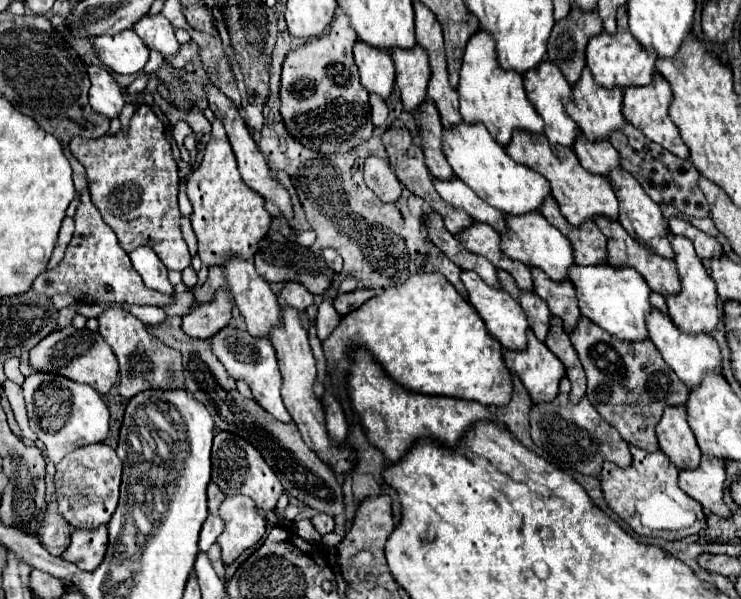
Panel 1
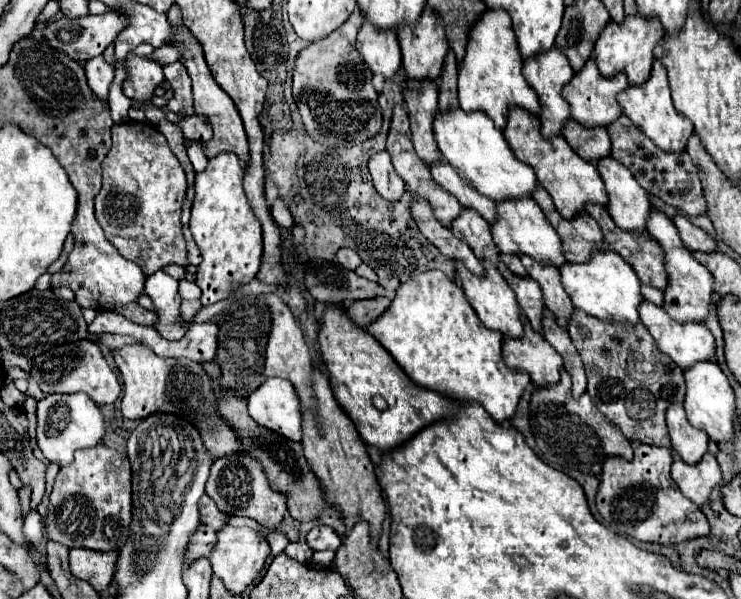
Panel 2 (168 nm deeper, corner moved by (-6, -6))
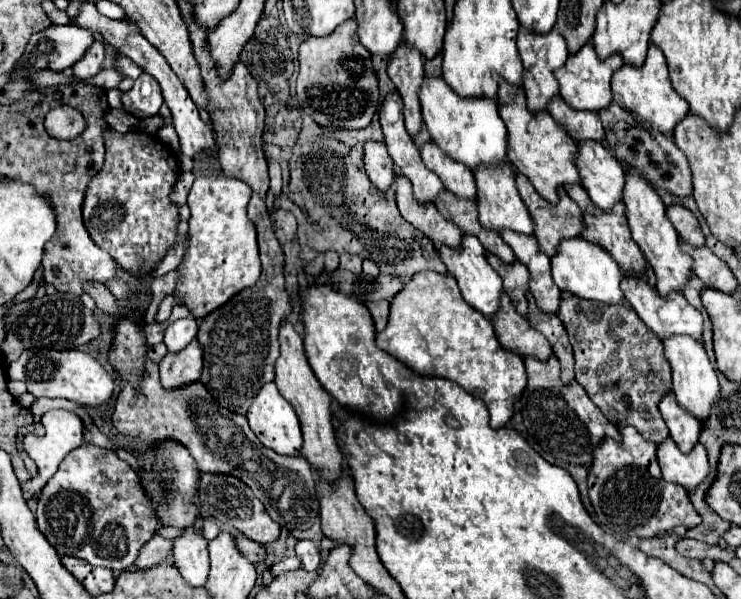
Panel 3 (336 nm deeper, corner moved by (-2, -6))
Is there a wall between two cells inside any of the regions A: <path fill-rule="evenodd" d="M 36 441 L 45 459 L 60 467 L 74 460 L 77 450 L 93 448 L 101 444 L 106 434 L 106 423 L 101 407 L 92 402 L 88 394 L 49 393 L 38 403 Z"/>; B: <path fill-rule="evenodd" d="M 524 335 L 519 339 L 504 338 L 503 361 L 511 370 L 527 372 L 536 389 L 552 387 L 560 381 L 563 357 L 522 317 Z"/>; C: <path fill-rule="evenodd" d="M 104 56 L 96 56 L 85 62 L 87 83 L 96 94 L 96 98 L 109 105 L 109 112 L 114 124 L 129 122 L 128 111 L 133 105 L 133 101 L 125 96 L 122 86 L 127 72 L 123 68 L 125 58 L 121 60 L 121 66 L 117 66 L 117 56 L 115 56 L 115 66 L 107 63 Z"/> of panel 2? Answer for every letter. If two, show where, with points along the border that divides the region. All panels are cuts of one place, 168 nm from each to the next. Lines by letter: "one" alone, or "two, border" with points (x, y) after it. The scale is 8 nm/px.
A: one
B: one
C: two, border (114, 67), (112, 80), (108, 88), (107, 102)

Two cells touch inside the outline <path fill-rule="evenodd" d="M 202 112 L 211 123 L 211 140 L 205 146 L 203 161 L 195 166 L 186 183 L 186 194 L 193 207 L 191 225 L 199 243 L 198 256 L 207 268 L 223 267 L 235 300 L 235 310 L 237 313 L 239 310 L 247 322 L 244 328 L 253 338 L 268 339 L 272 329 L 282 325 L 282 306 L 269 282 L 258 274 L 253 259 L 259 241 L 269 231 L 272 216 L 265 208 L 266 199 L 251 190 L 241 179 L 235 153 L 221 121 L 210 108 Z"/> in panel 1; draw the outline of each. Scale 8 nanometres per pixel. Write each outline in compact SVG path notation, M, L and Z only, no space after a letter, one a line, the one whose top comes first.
M210 108L202 112L211 123L211 140L207 142L201 164L195 166L187 180L187 197L193 207L191 225L197 237L198 256L207 268L224 267L232 257L243 260L254 259L259 241L264 238L272 216L265 208L261 195L251 190L241 179L235 153L227 139L227 133L221 121L213 115Z
M232 257L223 267L224 276L229 284L230 290L234 297L234 307L236 312L241 312L245 318L244 328L253 336L253 338L269 338L270 332L275 327L282 325L282 306L277 299L277 295L269 286L269 282L265 281L258 274L254 261L243 260L238 257Z

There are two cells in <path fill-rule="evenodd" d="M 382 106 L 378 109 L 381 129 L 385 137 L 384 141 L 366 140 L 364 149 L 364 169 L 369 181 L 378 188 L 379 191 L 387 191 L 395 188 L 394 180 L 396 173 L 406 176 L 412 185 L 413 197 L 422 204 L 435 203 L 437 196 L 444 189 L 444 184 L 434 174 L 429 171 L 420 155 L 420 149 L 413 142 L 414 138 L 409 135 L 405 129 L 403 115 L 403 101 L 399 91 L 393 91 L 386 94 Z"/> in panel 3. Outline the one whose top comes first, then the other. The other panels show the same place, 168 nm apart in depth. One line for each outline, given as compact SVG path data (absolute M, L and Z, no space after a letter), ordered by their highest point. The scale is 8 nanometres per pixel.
M393 91L386 95L382 106L378 109L378 116L389 156L394 162L394 169L396 170L396 173L402 174L410 180L413 197L415 197L416 200L425 205L428 205L428 203L435 203L437 196L441 190L444 189L444 184L437 177L437 174L434 174L433 171L429 171L424 162L422 162L420 149L413 142L414 138L410 136L409 132L405 129L403 115L404 107L399 91Z
M366 140L363 149L364 169L369 181L379 191L395 188L396 170L394 169L394 162L389 156L385 141Z

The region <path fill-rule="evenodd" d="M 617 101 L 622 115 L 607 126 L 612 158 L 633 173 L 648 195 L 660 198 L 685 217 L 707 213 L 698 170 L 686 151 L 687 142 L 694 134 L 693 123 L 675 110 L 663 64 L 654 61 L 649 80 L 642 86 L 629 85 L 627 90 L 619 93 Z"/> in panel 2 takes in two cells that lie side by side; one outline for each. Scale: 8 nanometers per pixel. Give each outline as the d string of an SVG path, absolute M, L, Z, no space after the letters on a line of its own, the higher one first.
M654 61L650 78L645 84L629 85L627 90L619 93L617 101L622 108L622 114L625 114L635 127L641 129L654 145L669 154L686 152L687 142L694 134L693 123L675 110L667 71L661 62Z
M625 114L617 117L616 122L607 126L607 132L612 145L610 155L633 173L635 180L645 188L648 195L660 198L665 204L679 210L685 217L707 213L707 202L699 173L687 151L674 154L664 152L654 145L641 129L635 127Z

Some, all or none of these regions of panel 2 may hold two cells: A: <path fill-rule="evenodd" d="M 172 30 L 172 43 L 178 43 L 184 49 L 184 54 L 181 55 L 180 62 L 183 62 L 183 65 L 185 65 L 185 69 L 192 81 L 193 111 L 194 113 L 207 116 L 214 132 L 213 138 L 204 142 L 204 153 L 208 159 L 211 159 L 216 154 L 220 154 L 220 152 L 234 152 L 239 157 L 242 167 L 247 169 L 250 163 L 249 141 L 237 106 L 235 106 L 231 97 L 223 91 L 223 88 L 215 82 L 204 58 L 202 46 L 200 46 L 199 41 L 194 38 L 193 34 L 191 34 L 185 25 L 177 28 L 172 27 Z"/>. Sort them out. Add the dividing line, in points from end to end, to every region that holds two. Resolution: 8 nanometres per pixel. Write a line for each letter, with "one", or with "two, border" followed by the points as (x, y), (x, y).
A: one

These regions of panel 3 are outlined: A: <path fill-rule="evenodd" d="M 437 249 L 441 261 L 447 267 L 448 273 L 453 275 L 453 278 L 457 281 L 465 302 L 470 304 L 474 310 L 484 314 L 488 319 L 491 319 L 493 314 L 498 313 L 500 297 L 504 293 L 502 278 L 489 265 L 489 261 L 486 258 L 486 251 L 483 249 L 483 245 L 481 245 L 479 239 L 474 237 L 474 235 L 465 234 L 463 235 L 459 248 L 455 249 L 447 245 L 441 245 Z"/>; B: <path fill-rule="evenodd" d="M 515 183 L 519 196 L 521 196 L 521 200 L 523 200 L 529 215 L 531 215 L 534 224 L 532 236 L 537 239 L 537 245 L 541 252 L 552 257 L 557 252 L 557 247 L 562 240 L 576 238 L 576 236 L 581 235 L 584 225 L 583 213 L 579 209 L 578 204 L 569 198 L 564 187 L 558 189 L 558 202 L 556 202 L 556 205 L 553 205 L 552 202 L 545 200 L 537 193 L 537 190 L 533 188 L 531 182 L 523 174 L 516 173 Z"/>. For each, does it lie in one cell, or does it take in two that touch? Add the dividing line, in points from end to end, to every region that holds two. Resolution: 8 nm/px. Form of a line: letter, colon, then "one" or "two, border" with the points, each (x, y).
A: one
B: one

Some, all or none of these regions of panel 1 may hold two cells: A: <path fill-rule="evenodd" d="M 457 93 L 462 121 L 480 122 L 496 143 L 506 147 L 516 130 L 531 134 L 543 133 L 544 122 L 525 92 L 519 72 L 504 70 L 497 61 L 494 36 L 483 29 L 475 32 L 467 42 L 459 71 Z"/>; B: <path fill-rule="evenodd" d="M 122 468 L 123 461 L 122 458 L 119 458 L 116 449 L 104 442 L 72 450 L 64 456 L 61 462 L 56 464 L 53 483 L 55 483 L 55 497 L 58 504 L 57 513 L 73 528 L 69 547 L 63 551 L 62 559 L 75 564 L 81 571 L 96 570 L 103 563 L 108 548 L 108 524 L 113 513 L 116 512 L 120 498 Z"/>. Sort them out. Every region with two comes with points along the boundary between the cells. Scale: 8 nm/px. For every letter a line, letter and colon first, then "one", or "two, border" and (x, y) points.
A: one
B: two, border (107, 526), (103, 524), (88, 529), (73, 529)

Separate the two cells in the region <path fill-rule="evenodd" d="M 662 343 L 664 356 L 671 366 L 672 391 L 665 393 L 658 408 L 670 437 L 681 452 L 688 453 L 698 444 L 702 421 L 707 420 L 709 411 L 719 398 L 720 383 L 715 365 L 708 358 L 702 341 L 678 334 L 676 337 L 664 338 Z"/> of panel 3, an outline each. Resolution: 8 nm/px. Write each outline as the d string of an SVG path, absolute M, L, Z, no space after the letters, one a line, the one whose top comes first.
M678 334L676 337L664 338L662 343L664 356L671 366L672 392L676 396L677 403L699 421L707 420L709 411L719 398L720 383L715 365L708 358L702 341Z
M672 391L665 393L659 401L658 408L669 429L670 437L681 452L688 453L698 444L702 421L682 408Z

